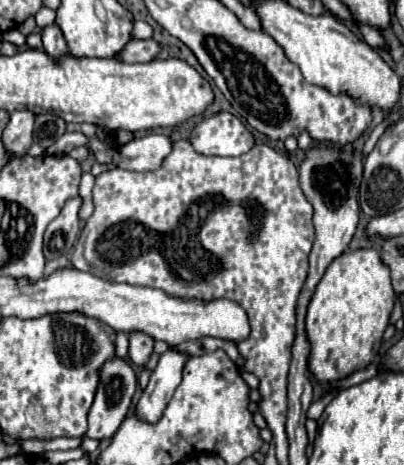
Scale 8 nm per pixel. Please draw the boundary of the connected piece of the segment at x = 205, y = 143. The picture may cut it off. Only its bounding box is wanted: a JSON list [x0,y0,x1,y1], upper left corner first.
[189,113,255,157]

